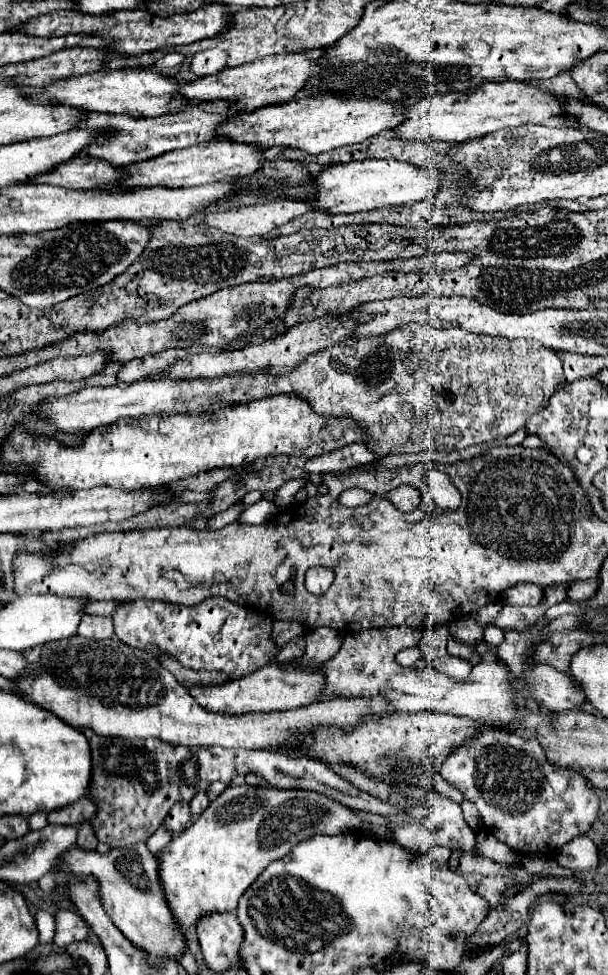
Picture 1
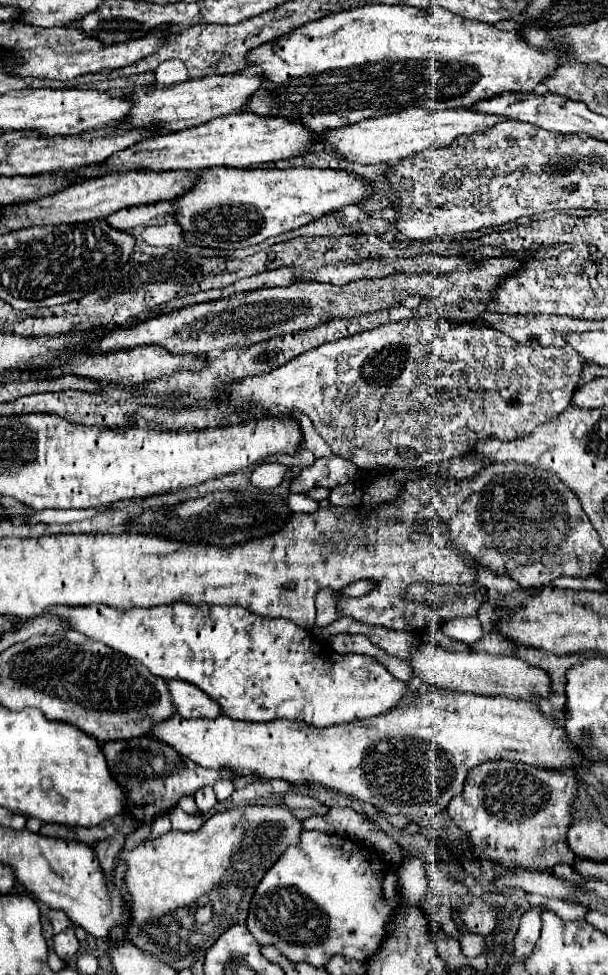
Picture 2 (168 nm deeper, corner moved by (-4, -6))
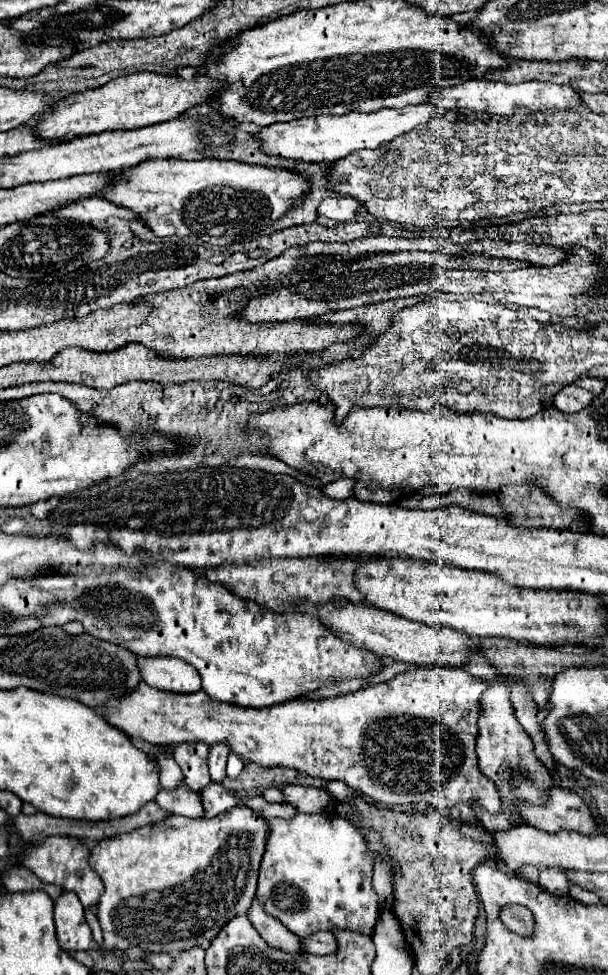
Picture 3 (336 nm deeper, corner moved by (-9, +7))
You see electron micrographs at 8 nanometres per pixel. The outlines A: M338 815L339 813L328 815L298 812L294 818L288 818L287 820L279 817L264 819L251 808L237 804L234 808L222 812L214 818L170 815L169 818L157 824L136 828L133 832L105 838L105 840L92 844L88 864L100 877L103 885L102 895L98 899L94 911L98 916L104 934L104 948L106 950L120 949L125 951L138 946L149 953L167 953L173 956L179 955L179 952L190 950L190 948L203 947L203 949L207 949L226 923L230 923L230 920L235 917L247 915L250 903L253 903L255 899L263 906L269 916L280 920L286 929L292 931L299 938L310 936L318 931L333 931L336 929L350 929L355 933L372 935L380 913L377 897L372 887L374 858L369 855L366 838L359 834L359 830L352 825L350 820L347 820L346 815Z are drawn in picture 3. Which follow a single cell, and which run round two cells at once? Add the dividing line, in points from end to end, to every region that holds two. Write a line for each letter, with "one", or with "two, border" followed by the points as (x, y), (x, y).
A: two, border (265, 819), (268, 834), (265, 838), (264, 851), (258, 868), (255, 898)

